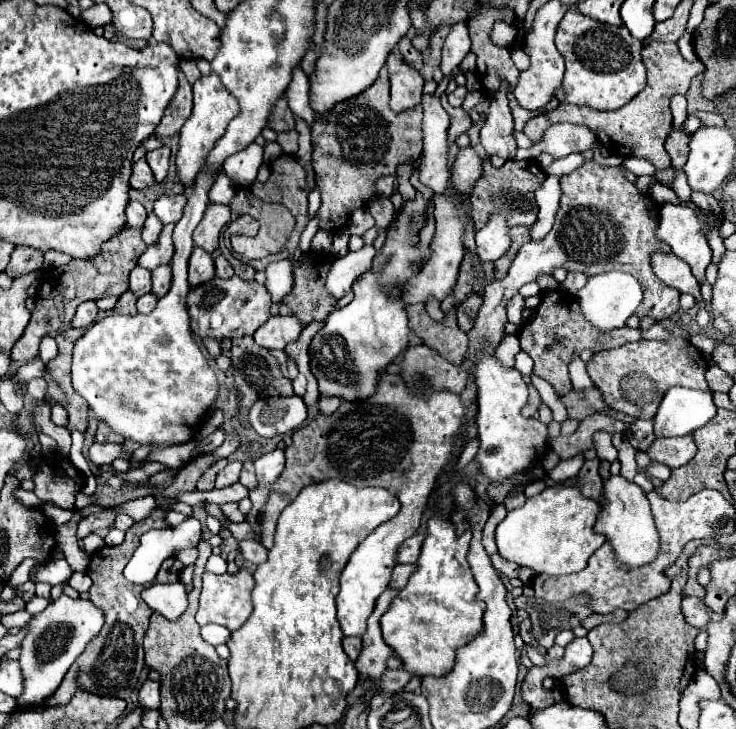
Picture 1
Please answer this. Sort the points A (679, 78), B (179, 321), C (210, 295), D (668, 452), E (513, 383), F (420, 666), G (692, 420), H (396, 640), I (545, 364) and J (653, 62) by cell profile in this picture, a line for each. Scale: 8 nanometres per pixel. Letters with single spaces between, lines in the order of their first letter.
A J
B
C
D
E
F H
G
I

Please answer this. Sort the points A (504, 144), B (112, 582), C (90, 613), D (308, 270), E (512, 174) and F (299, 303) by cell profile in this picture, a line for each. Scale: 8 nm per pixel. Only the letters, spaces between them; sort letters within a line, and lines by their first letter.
A
B
C
D F
E

